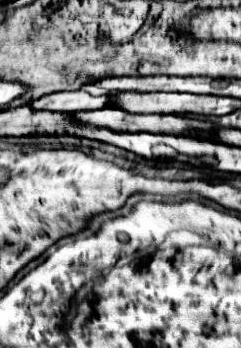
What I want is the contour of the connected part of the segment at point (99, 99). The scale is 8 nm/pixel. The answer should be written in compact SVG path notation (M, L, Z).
M85 89L79 91L61 91L53 95L39 97L27 103L35 111L53 111L53 113L75 113L75 111L93 111L109 105L107 95L93 95Z

